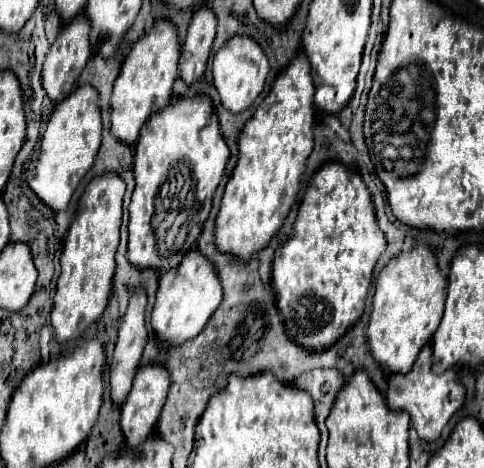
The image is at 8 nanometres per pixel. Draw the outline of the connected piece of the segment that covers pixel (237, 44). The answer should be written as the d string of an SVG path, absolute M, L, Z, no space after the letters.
M234 36L226 40L226 44L216 52L212 62L214 88L220 94L222 106L226 106L226 110L230 110L232 114L240 114L248 110L254 104L254 100L260 96L260 92L264 90L268 72L270 72L268 58L264 50L250 36Z

